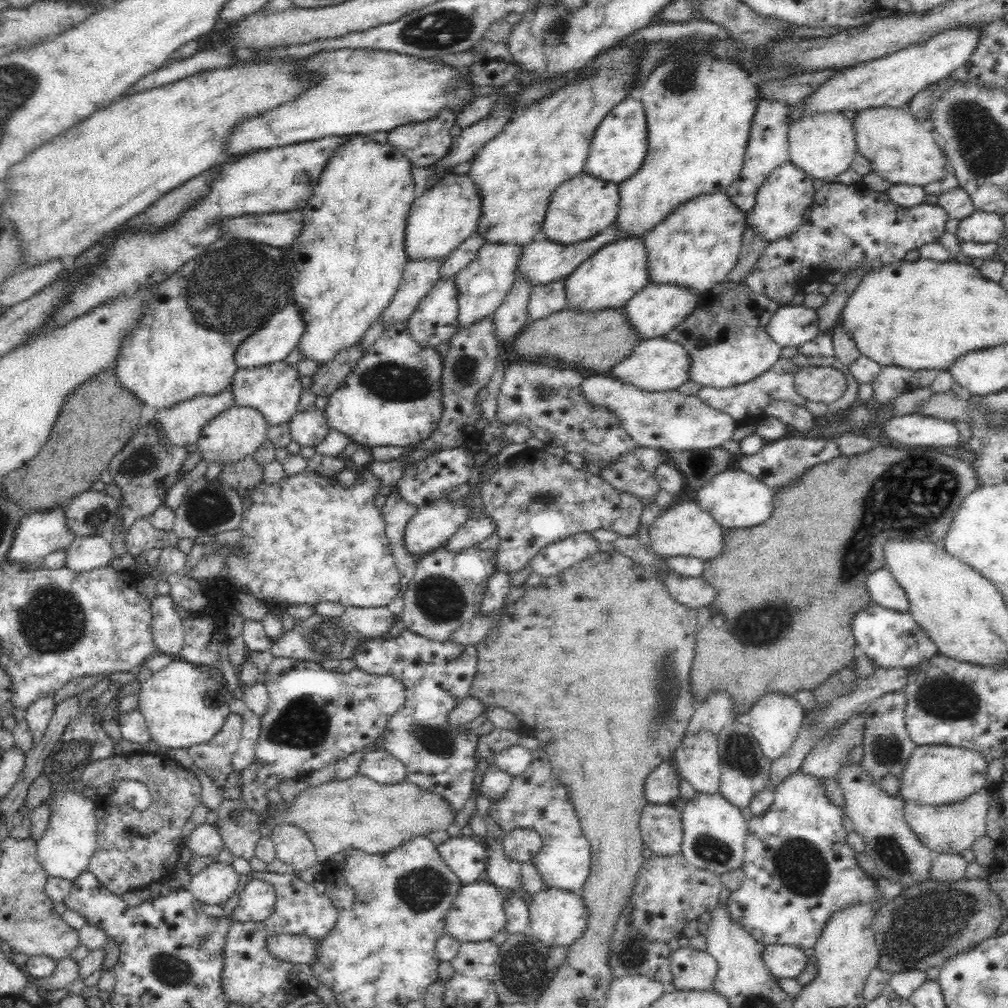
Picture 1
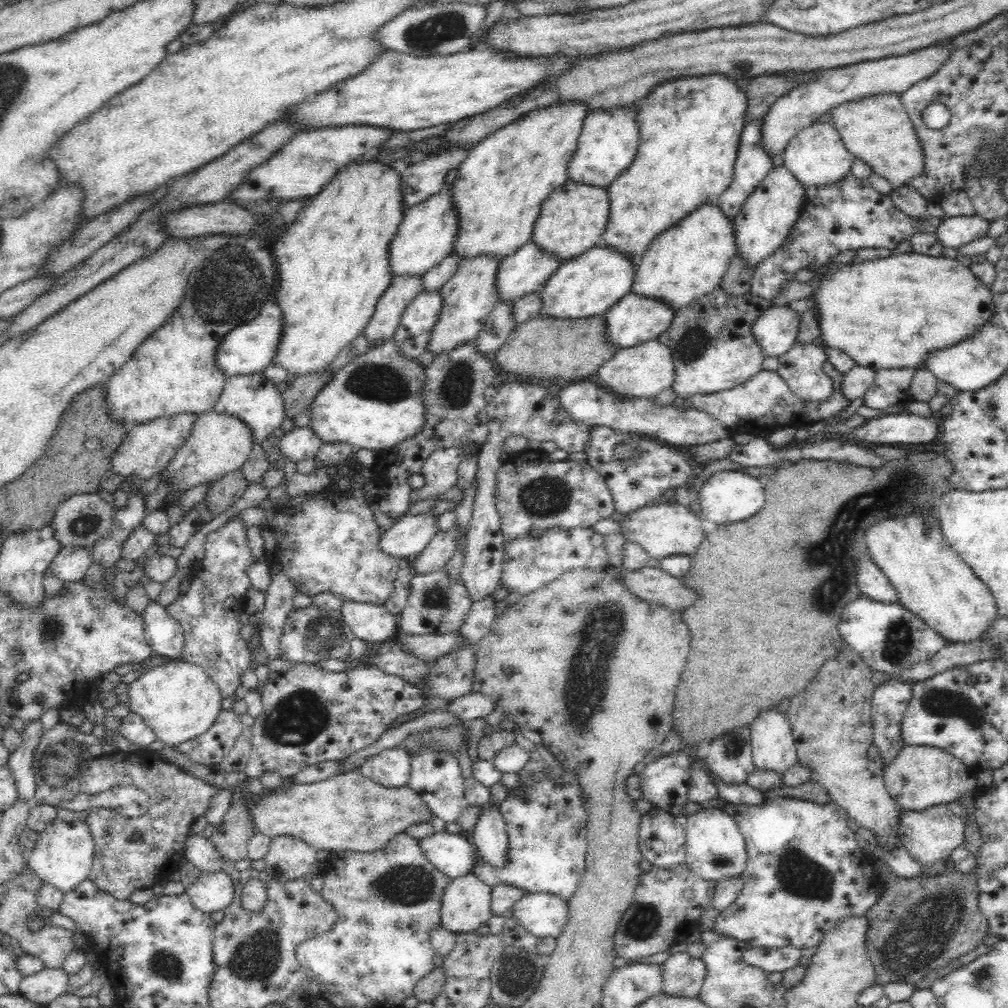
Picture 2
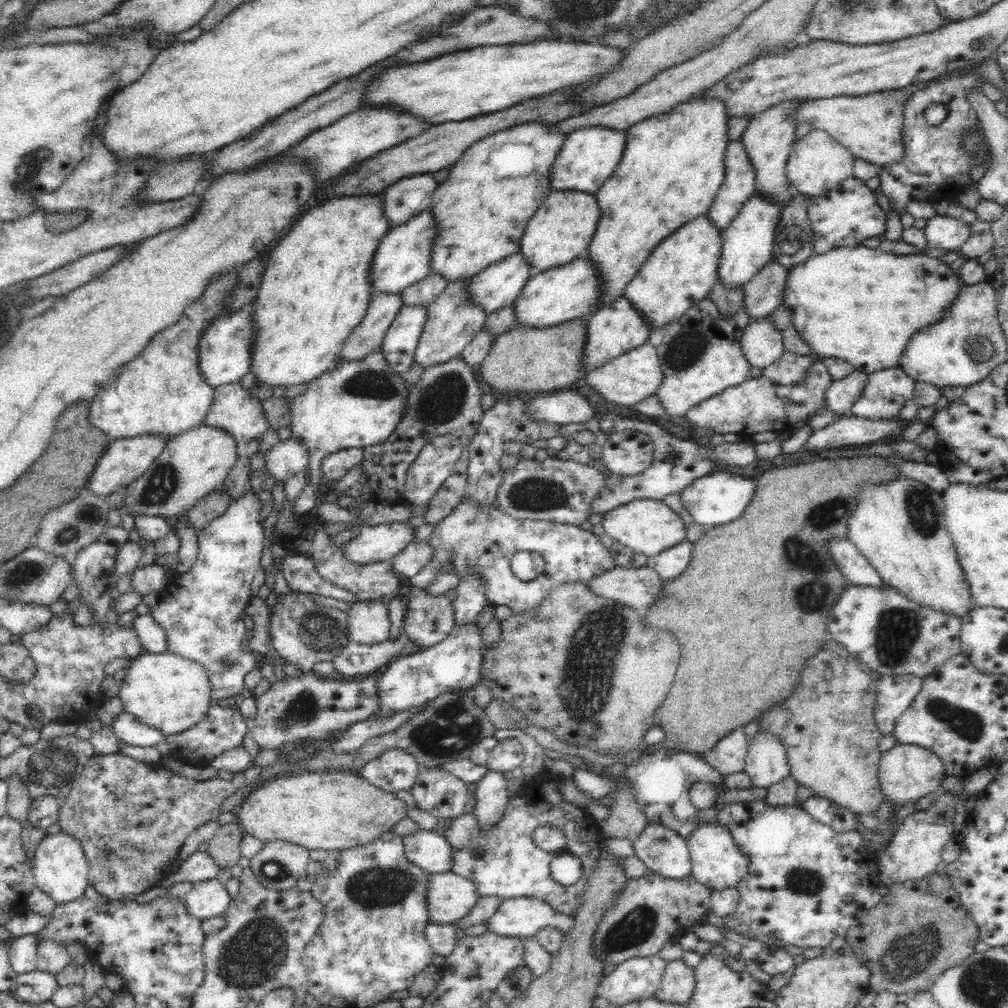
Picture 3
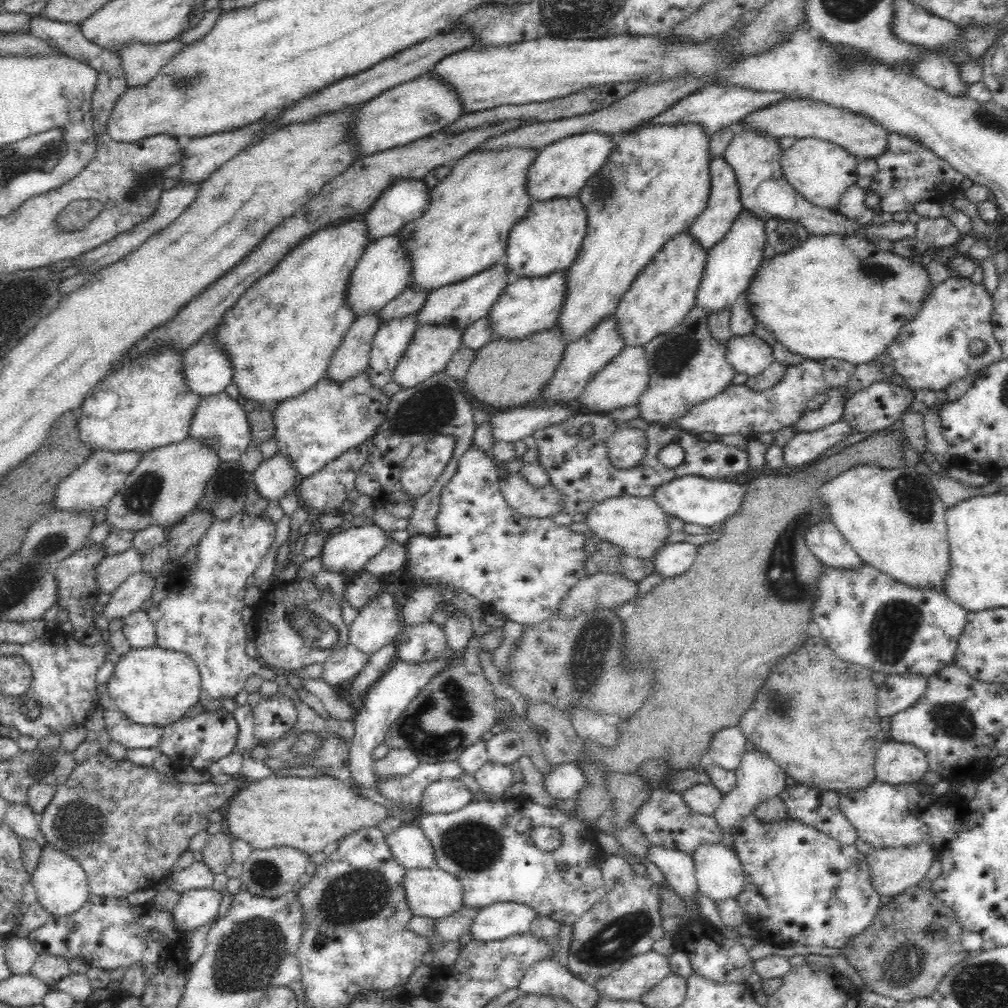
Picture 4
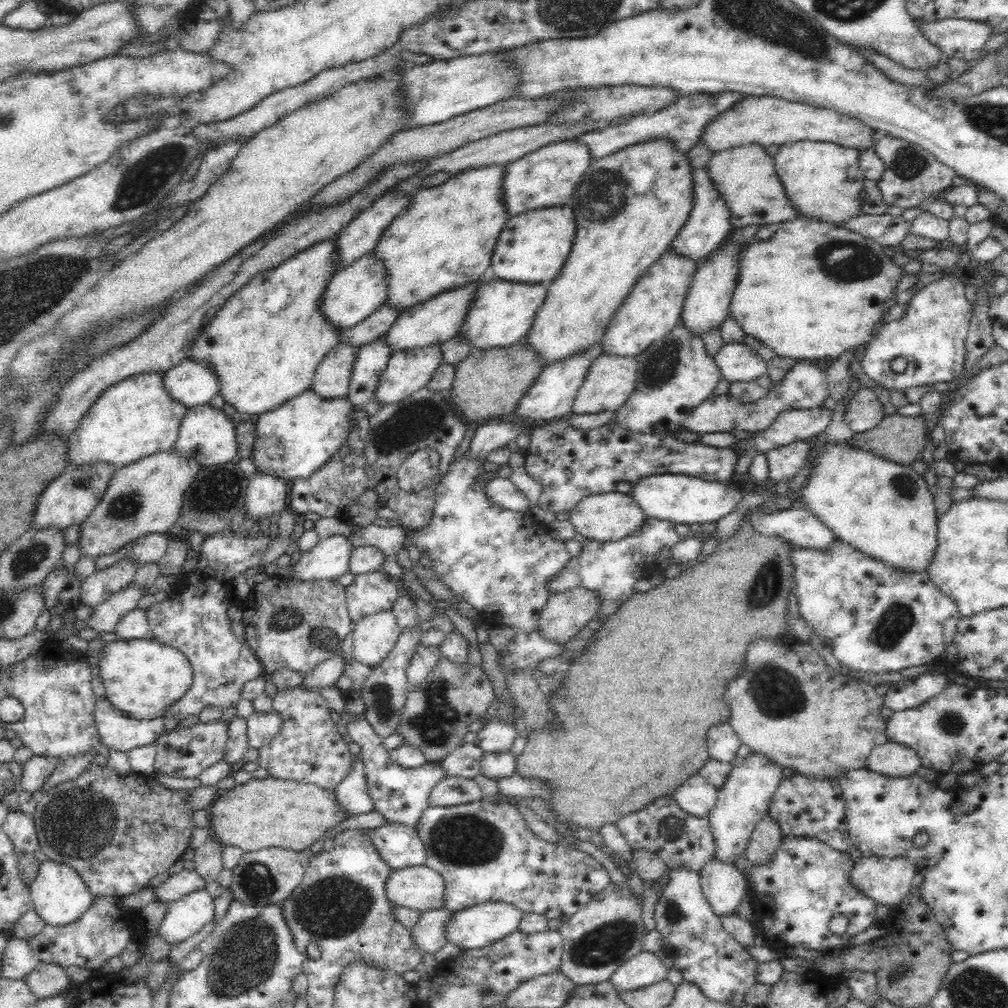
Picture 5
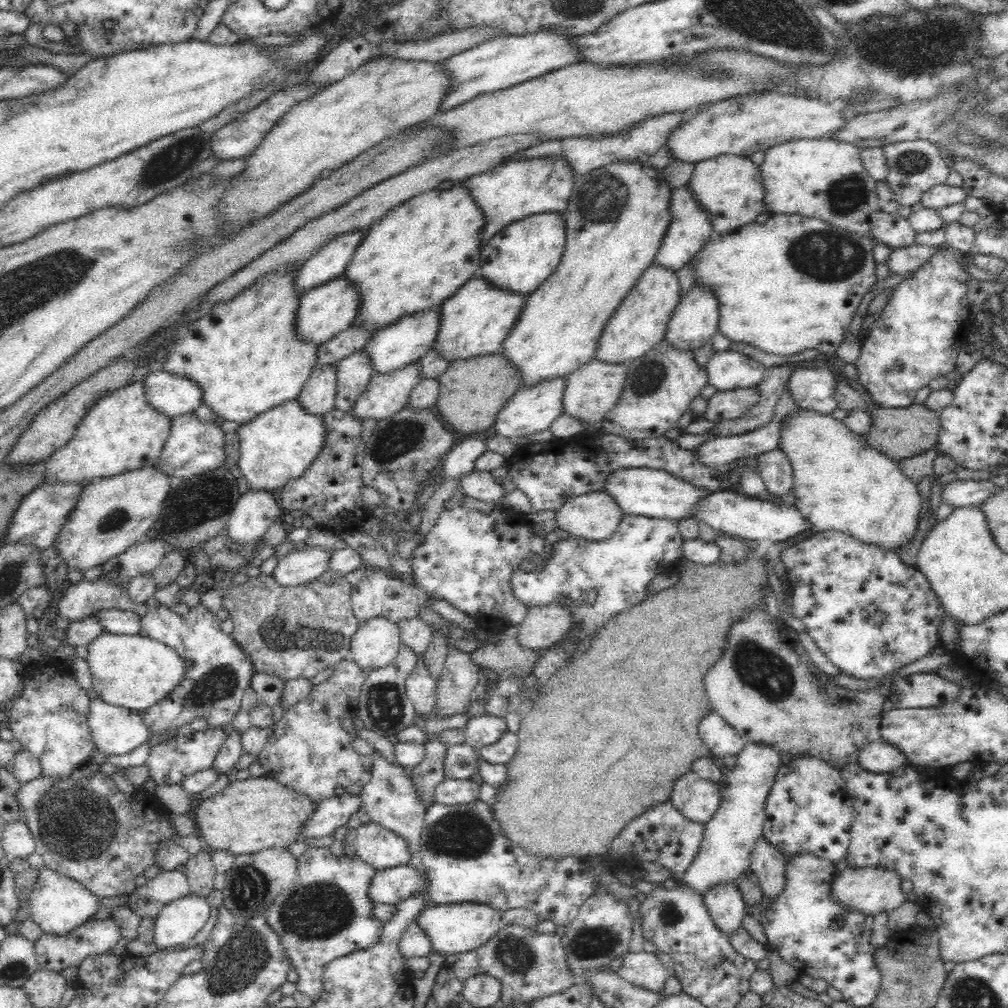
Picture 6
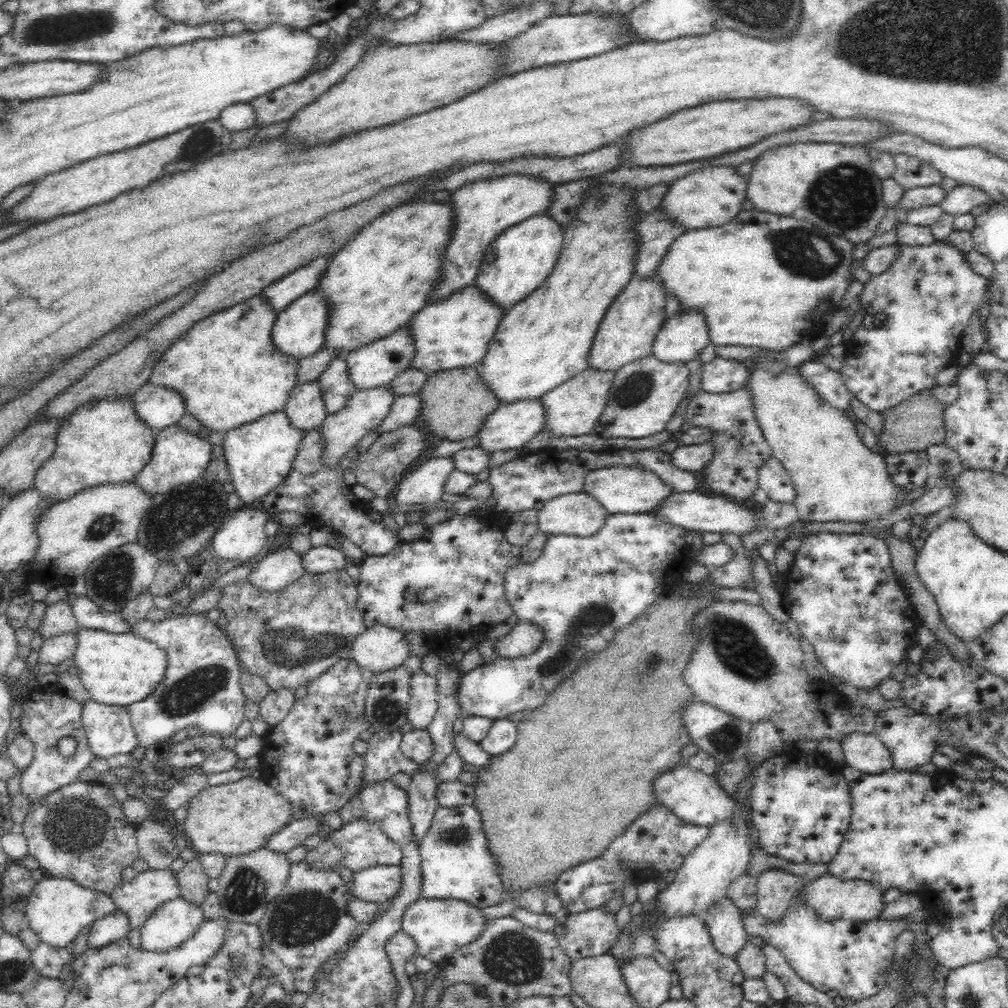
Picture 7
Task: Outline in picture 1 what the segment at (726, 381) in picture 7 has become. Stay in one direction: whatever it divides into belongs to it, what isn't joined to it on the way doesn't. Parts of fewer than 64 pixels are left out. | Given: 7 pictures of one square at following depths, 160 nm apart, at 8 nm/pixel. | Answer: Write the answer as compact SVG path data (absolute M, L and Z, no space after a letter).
M792 303L780 305L776 312L772 312L764 329L780 348L797 348L821 333L818 331L816 311Z

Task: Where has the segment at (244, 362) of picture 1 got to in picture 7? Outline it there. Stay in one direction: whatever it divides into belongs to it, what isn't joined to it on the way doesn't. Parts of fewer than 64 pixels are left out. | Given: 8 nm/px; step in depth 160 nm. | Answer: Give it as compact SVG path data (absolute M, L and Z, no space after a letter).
M146 383L131 397L134 411L154 432L176 425L184 416L184 399L176 391Z

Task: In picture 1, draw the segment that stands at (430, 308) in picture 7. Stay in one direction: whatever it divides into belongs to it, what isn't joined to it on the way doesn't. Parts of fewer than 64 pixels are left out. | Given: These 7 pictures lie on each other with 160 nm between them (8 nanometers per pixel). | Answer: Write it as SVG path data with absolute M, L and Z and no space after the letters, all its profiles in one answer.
M643 237L619 239L606 243L592 256L582 260L582 263L562 280L564 281L564 295L566 295L566 309L584 312L619 309L648 284L647 268Z

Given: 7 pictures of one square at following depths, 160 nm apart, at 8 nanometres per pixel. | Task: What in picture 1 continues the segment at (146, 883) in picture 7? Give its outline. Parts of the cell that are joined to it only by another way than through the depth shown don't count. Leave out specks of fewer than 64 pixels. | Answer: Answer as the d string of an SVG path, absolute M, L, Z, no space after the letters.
M207 823L195 827L185 838L183 846L188 847L190 853L194 853L196 857L212 857L214 860L217 860L224 849L218 829Z

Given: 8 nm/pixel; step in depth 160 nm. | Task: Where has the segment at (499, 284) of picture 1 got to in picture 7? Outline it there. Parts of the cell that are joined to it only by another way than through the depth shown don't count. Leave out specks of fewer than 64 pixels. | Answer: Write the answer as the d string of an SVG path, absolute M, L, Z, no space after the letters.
M388 385L357 390L346 400L344 408L340 408L338 412L327 414L324 422L320 424L320 438L324 441L324 453L321 455L323 466L328 468L340 466L340 460L348 452L351 452L364 436L376 429L376 426L382 422L382 419L388 414L394 399L394 393L392 393L392 389Z

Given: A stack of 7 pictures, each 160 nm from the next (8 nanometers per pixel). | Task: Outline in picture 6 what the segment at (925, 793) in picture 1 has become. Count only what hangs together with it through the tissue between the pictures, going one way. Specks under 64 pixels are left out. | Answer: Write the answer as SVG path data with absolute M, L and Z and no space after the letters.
M881 739L860 746L856 759L860 767L873 773L886 773L909 764L900 749Z

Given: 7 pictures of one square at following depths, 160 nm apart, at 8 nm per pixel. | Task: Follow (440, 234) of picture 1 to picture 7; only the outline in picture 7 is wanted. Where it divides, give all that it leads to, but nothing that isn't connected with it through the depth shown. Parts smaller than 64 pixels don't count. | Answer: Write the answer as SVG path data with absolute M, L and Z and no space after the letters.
M310 291L293 300L292 304L288 304L277 314L270 330L272 333L270 337L280 353L292 356L294 359L301 359L323 348L326 324L328 324L328 301L318 291Z

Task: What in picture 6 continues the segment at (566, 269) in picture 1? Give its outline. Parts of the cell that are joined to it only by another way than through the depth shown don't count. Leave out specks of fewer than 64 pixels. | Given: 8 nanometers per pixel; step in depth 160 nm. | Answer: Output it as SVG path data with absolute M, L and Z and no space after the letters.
M430 309L403 316L395 323L374 331L368 342L364 342L364 346L360 348L362 353L368 355L368 363L372 363L372 375L385 375L420 360L430 351L432 342L436 338L438 322L440 322L438 310Z

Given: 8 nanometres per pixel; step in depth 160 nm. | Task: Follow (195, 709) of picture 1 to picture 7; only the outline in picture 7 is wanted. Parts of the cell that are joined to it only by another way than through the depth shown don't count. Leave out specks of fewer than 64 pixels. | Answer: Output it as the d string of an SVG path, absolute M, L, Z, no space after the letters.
M79 627L73 632L76 635L76 650L72 654L73 665L77 668L76 676L92 700L126 707L148 696L164 678L168 657L158 645L132 632L111 633Z

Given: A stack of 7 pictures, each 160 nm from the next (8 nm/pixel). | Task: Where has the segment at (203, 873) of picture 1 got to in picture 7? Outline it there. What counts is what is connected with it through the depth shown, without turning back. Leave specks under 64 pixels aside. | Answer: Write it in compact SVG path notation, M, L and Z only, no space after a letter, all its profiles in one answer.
M176 897L160 904L140 928L141 950L168 952L188 941L202 925L200 906Z

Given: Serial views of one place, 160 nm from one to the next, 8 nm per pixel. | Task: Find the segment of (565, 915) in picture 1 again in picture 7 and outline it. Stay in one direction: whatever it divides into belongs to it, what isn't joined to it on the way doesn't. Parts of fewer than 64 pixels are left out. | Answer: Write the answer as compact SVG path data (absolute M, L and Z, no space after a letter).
M418 898L404 908L402 914L401 931L414 940L416 953L414 958L422 956L441 963L450 957L458 948L473 942L485 928L481 908L472 906L465 900L458 899L427 899Z

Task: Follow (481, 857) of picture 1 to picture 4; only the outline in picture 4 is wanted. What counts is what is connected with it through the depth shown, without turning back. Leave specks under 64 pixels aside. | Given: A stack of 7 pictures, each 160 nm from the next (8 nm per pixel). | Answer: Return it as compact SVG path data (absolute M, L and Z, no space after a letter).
M400 824L384 841L396 863L405 869L435 866L434 849L418 824Z

